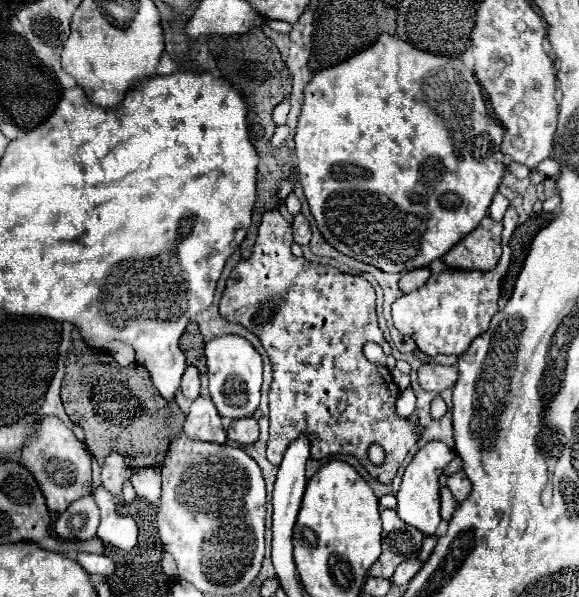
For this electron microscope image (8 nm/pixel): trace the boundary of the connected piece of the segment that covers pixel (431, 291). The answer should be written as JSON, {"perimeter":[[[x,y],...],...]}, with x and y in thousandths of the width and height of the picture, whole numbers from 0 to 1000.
{"perimeter":[[[886,347],[876,350],[869,363],[869,427],[862,434],[858,451],[831,457],[831,454],[769,454],[758,461],[744,461],[744,467],[720,487],[693,494],[679,508],[679,544],[703,564],[710,564],[724,588],[751,598],[751,595],[796,595],[813,571],[838,558],[848,531],[862,521],[862,471],[879,451],[883,420],[879,400],[893,380],[893,353]]]}

